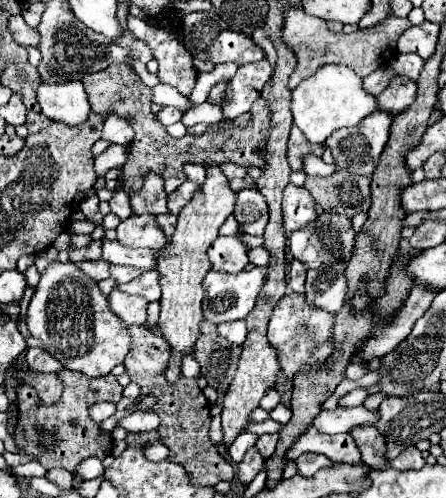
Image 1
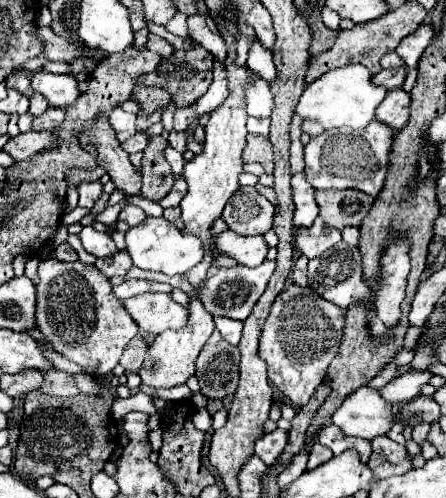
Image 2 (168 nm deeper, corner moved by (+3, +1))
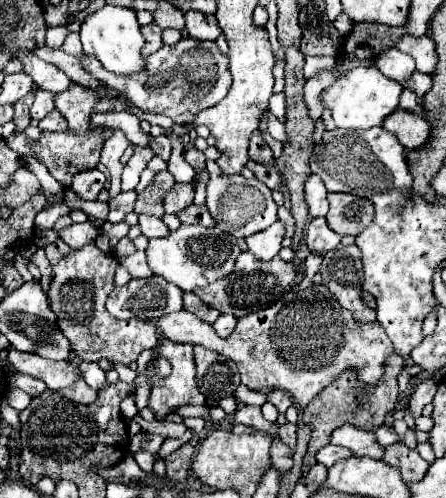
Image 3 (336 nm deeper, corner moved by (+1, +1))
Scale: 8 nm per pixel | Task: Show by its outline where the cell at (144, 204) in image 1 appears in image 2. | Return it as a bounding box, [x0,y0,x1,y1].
[82,116,142,194]

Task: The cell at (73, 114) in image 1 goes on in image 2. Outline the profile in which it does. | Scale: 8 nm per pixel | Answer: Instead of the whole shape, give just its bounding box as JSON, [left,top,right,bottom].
[32,70,80,108]

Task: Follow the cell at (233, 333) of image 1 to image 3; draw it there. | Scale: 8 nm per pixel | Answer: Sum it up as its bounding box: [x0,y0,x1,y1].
[214,314,238,338]

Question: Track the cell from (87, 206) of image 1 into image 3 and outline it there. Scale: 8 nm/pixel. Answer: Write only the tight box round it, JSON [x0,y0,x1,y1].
[72,168,106,200]

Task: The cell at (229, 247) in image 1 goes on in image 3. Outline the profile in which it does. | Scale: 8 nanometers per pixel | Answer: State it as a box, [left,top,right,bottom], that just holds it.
[246,220,284,260]

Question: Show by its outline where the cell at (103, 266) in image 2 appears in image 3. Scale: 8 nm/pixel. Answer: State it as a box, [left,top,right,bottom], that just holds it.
[118,252,152,278]

